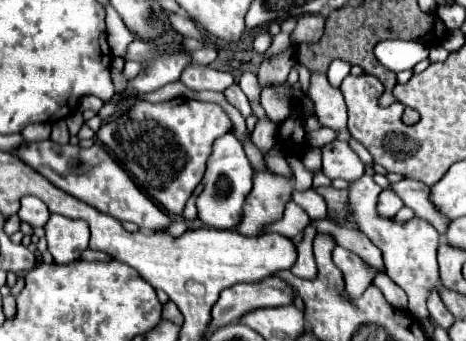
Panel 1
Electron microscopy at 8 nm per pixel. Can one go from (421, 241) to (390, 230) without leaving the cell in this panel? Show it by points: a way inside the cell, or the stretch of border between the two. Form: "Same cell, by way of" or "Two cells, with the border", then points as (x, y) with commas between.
Same cell, by way of (403, 244)

